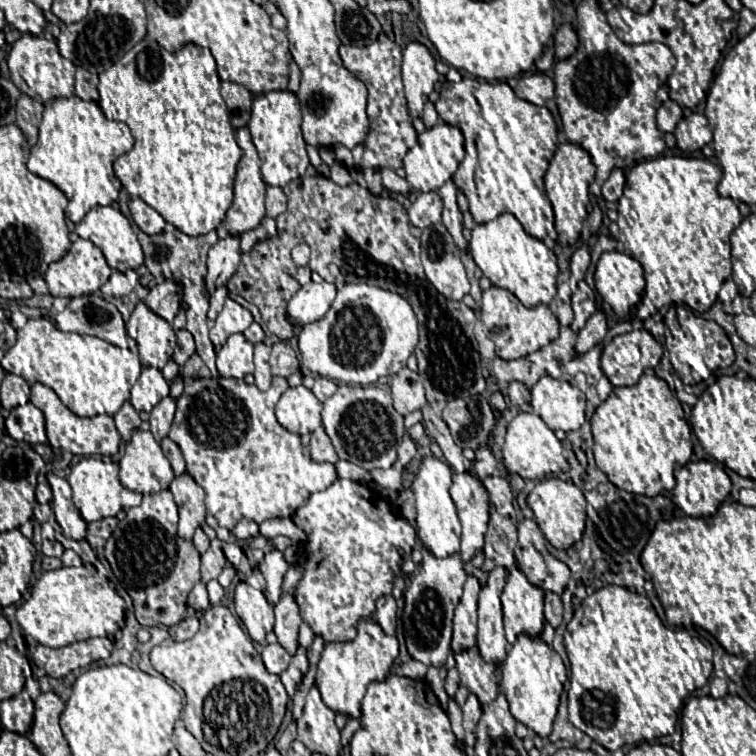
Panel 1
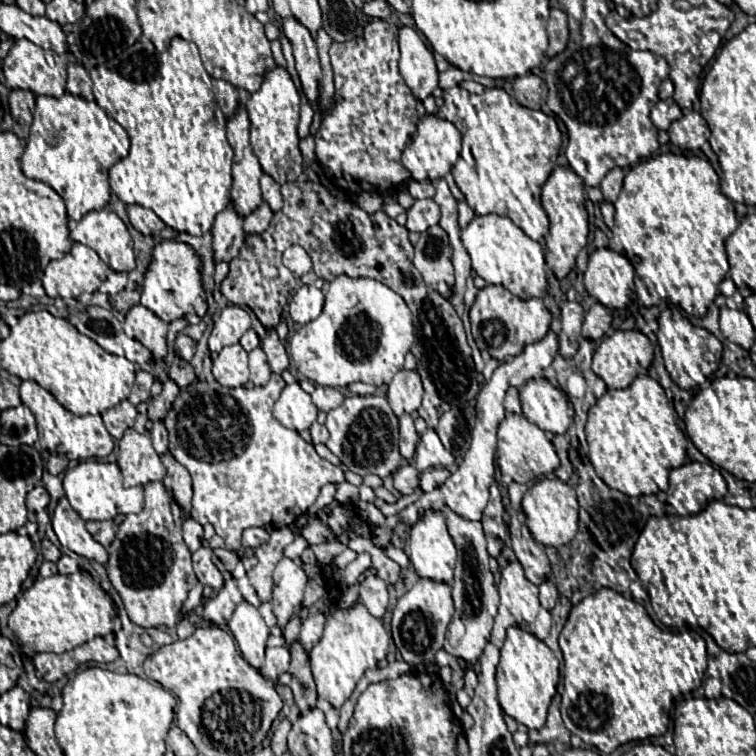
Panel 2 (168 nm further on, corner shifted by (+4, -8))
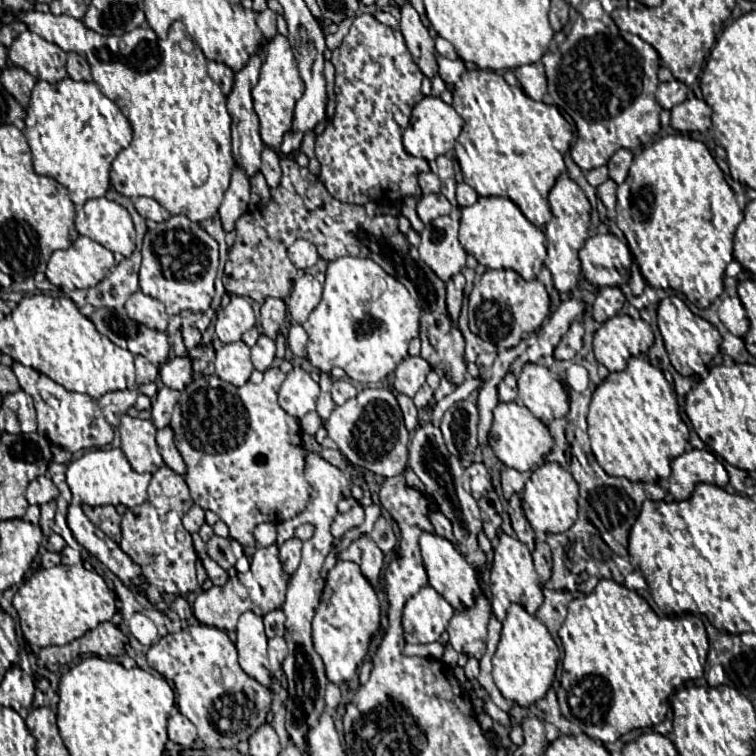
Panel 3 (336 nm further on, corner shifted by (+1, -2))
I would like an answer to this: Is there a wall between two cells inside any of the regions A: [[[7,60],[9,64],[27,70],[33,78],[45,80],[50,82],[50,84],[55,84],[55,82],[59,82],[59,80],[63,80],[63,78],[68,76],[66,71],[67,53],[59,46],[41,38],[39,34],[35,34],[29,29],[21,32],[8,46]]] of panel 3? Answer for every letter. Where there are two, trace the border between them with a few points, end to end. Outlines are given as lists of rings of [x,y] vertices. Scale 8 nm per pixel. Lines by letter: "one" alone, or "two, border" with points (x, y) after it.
A: one

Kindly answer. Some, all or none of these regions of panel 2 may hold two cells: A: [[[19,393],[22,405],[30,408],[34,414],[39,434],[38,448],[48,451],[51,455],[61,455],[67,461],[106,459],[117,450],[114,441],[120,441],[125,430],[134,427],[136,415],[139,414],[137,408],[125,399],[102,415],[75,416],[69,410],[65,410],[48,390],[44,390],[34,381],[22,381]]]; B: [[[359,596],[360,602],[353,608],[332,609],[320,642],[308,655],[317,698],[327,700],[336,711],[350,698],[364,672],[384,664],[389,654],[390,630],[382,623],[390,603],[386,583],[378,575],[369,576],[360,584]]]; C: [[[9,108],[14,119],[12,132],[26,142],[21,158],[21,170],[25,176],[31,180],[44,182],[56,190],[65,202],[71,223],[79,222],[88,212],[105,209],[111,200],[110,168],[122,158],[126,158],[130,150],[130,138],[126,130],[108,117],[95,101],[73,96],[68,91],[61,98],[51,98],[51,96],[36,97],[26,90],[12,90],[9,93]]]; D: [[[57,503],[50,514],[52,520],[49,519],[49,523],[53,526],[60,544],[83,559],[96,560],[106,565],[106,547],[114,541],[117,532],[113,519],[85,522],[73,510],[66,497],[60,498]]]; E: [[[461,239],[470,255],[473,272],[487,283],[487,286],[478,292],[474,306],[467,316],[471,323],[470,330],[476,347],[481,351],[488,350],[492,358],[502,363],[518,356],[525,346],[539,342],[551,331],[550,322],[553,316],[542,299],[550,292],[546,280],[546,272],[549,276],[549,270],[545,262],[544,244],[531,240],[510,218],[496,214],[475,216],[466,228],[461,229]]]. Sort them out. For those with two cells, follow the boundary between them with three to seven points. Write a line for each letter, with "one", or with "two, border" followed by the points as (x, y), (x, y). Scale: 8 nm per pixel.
A: two, border (101, 415), (105, 429), (115, 439)
B: two, border (360, 601), (371, 615), (381, 621)
C: two, border (36, 97), (32, 120), (26, 142)
D: two, border (85, 522), (85, 529), (105, 548)
E: two, border (487, 284), (503, 285), (511, 293), (522, 299), (530, 297), (539, 297), (541, 299)

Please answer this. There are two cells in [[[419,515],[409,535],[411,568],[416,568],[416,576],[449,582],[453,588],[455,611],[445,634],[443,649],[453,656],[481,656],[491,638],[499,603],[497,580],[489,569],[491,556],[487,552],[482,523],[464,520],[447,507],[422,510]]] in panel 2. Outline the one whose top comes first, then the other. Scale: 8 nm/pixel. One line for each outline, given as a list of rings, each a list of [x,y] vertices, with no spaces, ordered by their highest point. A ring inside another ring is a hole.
[[[442,507],[441,510],[446,514],[448,532],[454,539],[457,550],[457,561],[451,583],[455,611],[445,634],[443,649],[453,656],[481,656],[491,638],[493,620],[499,603],[497,580],[489,569],[491,556],[487,552],[483,526],[481,521],[462,519],[450,508]]]
[[[422,510],[419,518],[411,527],[408,549],[411,568],[416,568],[416,576],[430,578],[439,582],[453,581],[453,573],[457,561],[457,550],[454,539],[447,528],[447,518],[443,510]]]

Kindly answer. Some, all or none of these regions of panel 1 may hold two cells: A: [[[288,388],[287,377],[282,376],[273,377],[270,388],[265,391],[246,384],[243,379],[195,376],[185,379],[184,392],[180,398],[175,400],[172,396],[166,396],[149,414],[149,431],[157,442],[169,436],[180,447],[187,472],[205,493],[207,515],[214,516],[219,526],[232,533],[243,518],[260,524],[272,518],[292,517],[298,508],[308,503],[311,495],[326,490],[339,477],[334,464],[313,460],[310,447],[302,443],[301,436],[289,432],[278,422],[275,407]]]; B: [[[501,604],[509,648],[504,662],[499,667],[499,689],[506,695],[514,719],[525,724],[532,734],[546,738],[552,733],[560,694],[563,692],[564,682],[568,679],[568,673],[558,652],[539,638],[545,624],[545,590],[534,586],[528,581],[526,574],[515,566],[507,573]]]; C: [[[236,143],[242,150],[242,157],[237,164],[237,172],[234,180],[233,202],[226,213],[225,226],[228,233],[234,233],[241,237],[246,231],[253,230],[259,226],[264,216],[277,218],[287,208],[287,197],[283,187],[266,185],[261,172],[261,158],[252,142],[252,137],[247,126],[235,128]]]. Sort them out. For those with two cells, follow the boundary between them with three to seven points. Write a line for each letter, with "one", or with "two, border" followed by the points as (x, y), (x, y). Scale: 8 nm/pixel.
A: two, border (177, 400), (173, 418), (168, 435)
B: two, border (538, 636), (520, 633), (509, 646)
C: two, border (266, 185), (264, 197), (266, 214)

